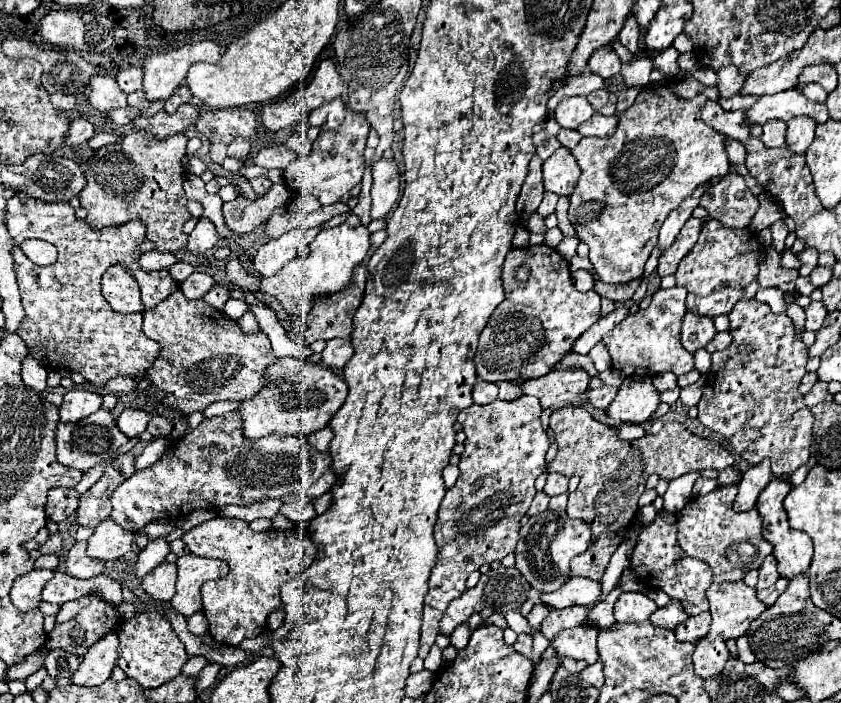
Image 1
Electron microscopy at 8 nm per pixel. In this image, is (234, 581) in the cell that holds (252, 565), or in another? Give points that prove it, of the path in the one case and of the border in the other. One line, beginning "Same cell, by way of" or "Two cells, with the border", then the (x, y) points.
Same cell, by way of (245, 575)

